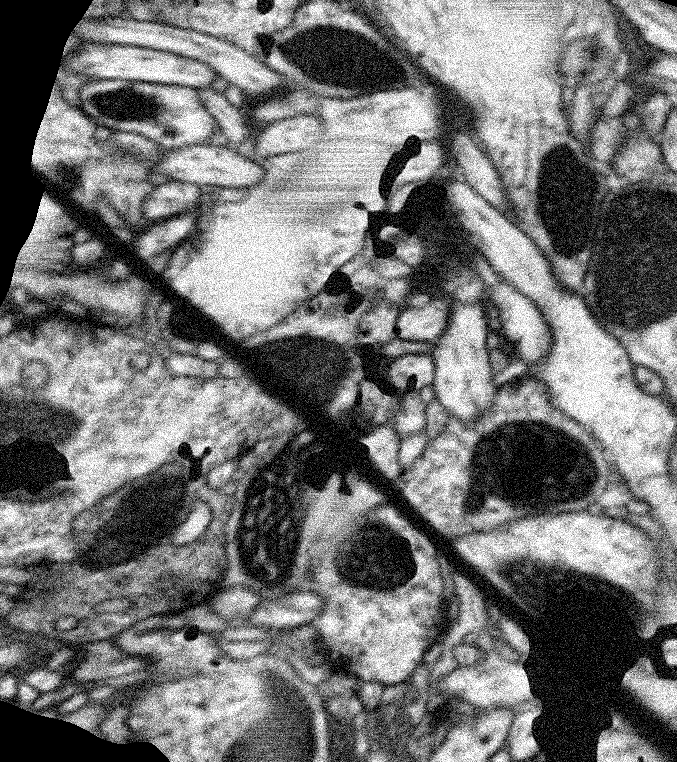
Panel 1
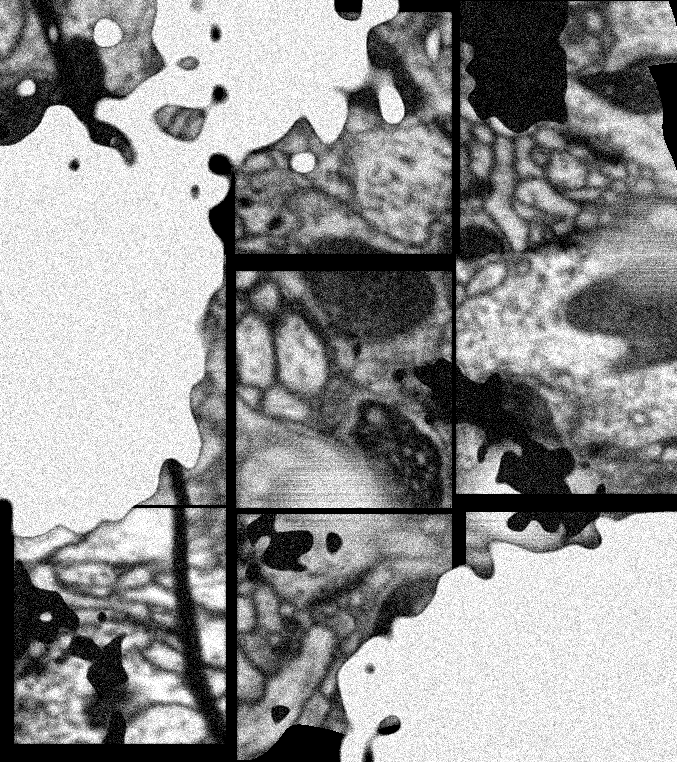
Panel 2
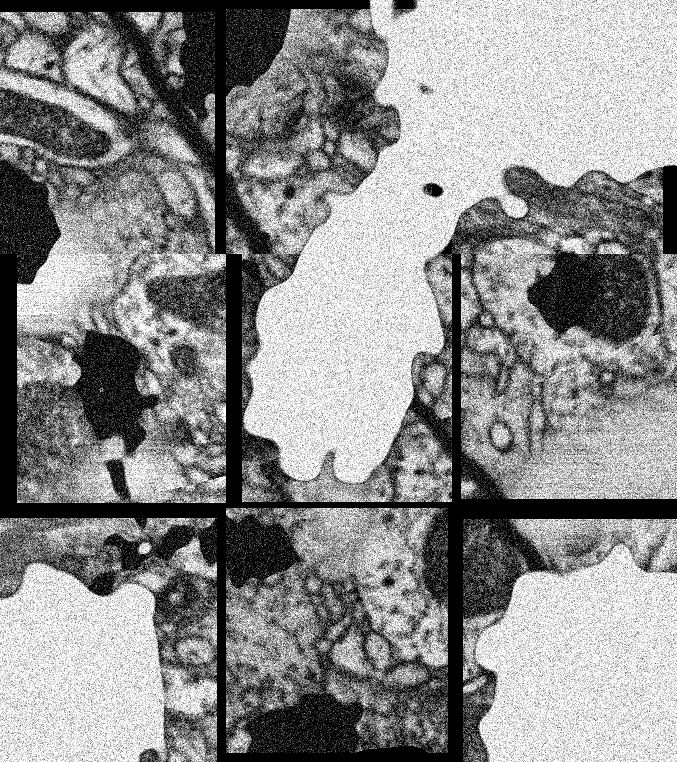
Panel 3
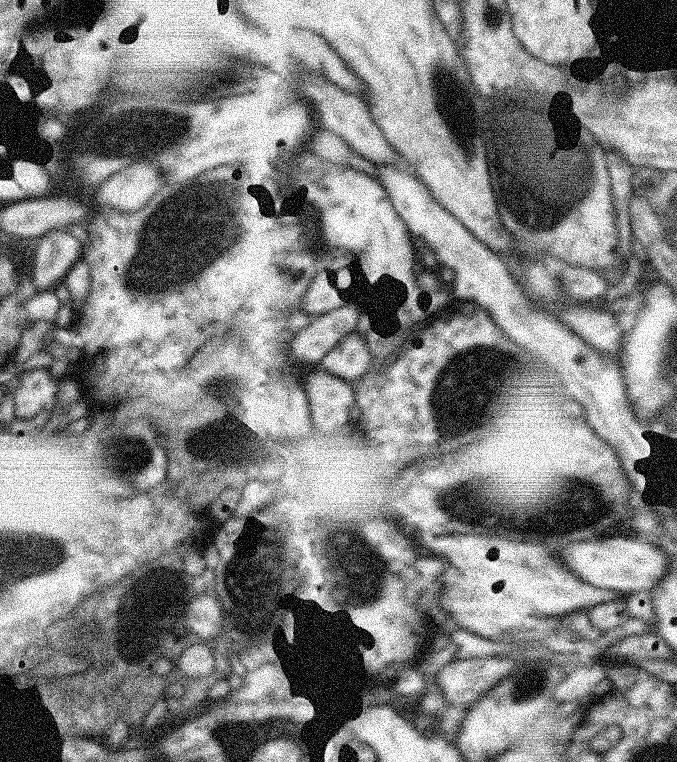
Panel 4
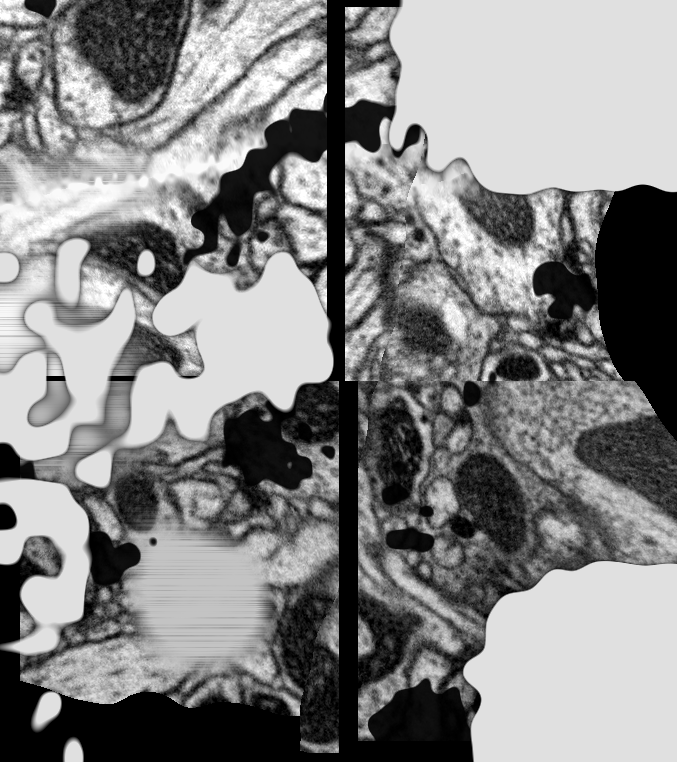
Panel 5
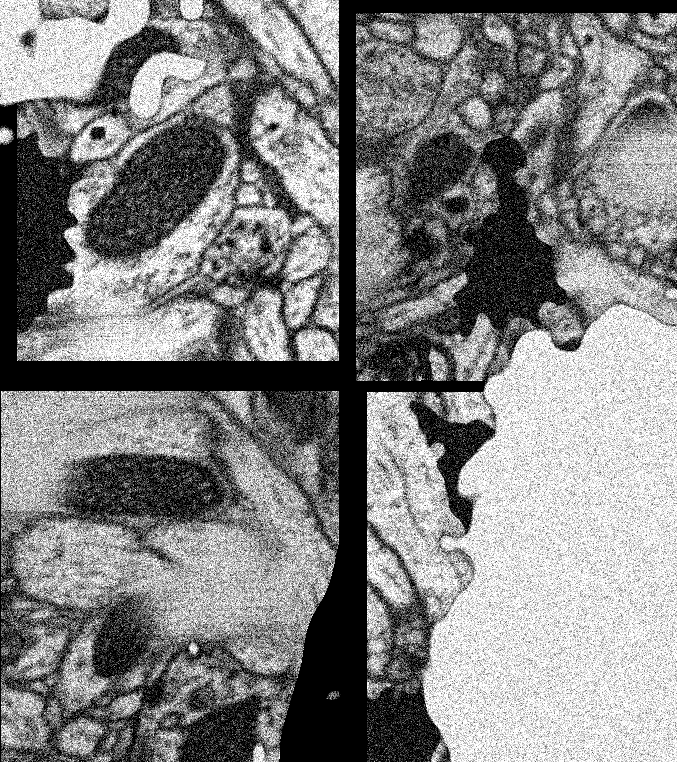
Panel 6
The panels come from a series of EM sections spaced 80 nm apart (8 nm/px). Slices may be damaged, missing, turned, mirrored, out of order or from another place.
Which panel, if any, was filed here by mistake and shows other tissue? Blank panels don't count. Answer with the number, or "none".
3

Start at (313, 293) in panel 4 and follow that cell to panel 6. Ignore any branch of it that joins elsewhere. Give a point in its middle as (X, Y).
(311, 253)

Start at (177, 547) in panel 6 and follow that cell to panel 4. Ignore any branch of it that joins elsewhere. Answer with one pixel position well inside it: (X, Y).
(622, 565)

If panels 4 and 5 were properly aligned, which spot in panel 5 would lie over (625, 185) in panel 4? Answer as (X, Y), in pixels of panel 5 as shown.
(37, 47)

